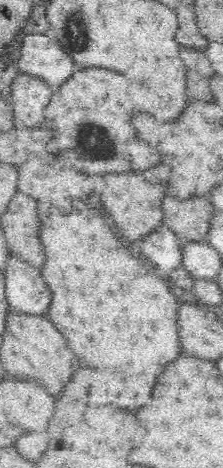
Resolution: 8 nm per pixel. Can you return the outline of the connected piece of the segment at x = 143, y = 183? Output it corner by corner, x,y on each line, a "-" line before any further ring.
166,166
157,167
145,172
124,172
124,174
104,174
104,190
100,194
100,200
110,216
112,222
116,222
116,228
122,236
128,240
136,240
148,234
154,227
164,225
161,200
168,188
170,172

